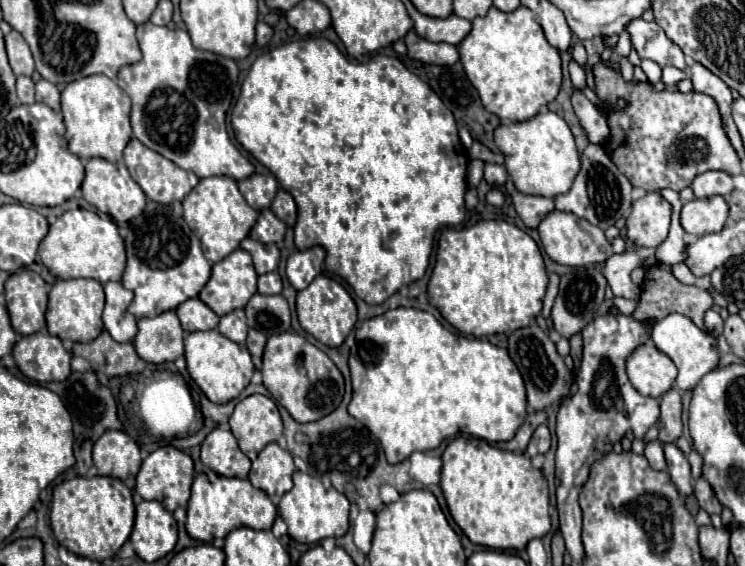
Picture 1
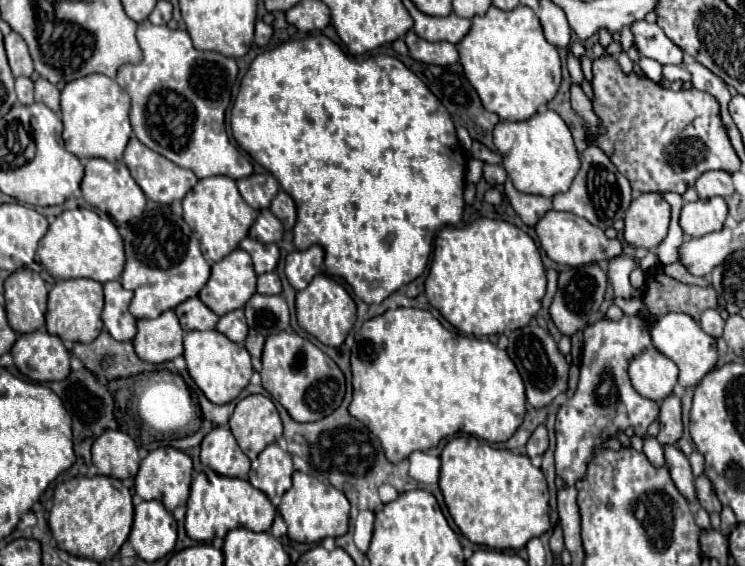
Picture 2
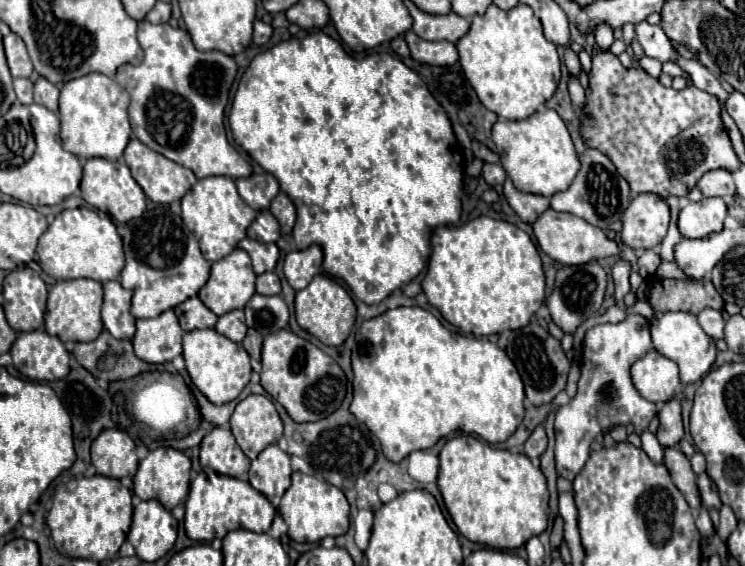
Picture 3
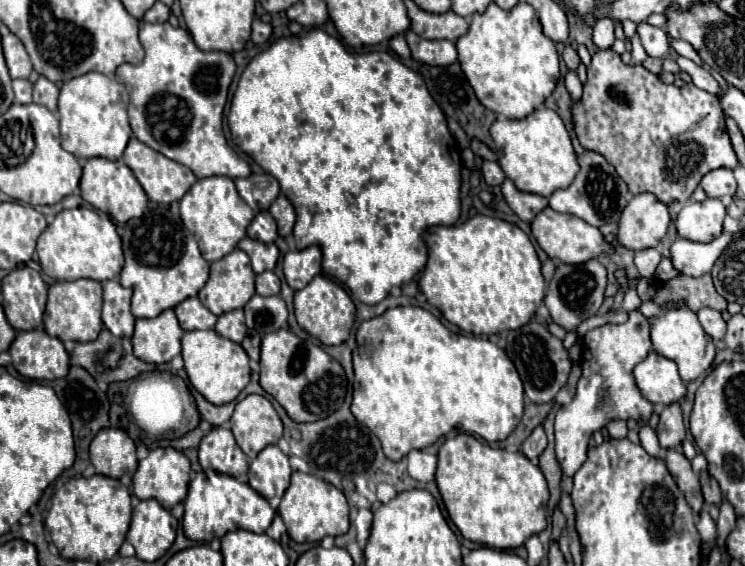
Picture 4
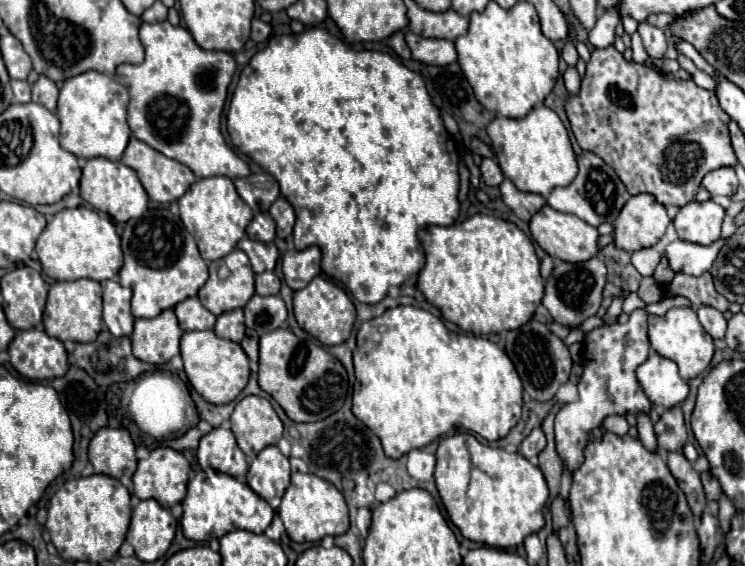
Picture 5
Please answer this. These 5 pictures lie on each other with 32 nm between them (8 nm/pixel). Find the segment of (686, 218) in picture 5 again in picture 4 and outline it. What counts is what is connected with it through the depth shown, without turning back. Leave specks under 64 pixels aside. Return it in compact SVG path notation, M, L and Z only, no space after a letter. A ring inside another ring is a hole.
M706 198L704 202L686 202L678 212L676 230L680 238L710 242L722 232L726 208L718 198Z

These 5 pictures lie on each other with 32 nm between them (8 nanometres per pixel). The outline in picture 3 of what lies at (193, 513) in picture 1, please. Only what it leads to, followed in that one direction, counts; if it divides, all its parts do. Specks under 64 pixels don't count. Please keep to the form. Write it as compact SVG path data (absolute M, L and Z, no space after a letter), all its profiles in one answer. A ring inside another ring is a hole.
M202 470L190 484L190 494L186 500L186 518L184 528L188 538L198 542L210 542L212 532L218 538L224 538L232 528L248 528L252 532L268 532L274 520L274 506L262 492L256 492L248 482L238 478L222 476L212 470Z

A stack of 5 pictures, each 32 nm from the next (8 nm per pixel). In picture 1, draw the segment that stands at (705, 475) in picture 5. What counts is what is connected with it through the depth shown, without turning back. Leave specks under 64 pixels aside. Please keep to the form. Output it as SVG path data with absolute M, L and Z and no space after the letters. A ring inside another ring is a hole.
M698 478L698 480L694 482L694 496L696 496L700 508L706 510L708 514L720 514L720 512L722 512L722 506L720 506L718 498L714 496L710 484L708 484L704 478Z

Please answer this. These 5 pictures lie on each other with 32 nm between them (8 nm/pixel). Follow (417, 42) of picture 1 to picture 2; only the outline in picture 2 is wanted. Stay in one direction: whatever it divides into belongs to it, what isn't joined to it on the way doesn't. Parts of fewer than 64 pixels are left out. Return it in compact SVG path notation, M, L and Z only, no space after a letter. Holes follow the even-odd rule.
M412 30L406 34L406 46L410 50L410 56L414 60L420 60L424 64L438 64L448 66L458 62L458 50L454 44L448 42L428 42L416 36Z

